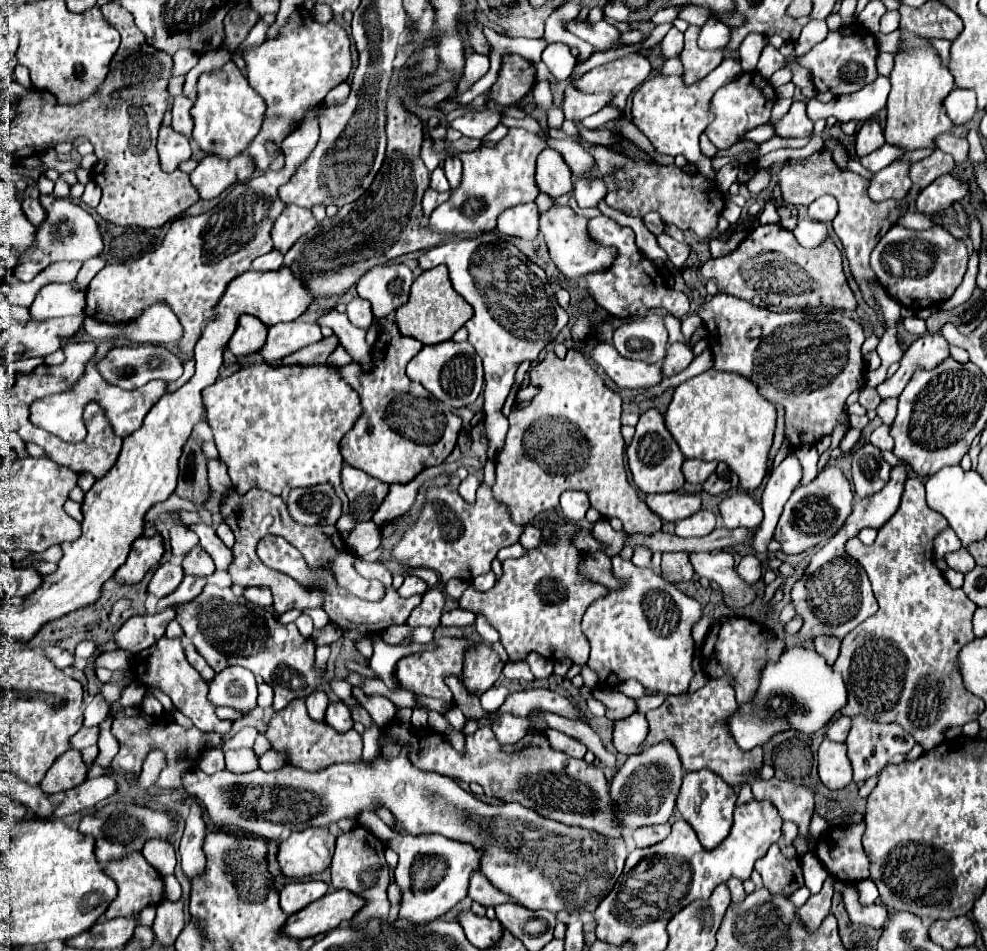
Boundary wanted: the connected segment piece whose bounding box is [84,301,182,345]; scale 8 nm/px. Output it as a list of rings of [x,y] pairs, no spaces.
[[[156,301],[148,305],[138,317],[130,319],[128,323],[96,323],[92,317],[85,317],[84,330],[88,335],[100,341],[108,339],[128,339],[134,343],[152,343],[152,345],[166,345],[176,343],[182,335],[182,327],[174,311],[168,303]]]

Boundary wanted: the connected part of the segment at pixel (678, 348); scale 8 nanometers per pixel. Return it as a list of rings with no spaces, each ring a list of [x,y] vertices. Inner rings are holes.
[[[672,343],[668,347],[664,363],[662,363],[662,375],[670,377],[670,375],[680,373],[684,367],[690,365],[692,359],[694,359],[694,355],[692,355],[692,349],[688,345],[684,345],[684,343]]]

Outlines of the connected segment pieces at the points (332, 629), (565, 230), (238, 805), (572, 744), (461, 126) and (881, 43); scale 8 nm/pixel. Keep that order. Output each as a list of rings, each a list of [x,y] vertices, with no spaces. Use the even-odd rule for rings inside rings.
[[[328,623],[326,627],[316,629],[316,631],[312,633],[312,641],[314,641],[316,645],[330,645],[330,643],[338,641],[340,637],[342,637],[342,629],[336,627],[334,623]]]
[[[554,203],[548,211],[540,213],[540,233],[542,233],[542,237],[548,245],[550,257],[558,265],[558,269],[566,277],[572,277],[572,279],[580,279],[580,277],[584,277],[586,273],[592,273],[592,271],[604,271],[606,267],[610,267],[610,263],[616,255],[616,251],[588,241],[586,223],[588,223],[588,219],[576,215],[570,205]]]
[[[402,747],[396,757],[384,759],[382,755],[378,755],[372,761],[362,759],[358,763],[328,765],[320,771],[302,771],[284,765],[270,773],[256,769],[250,773],[236,775],[224,769],[208,777],[198,767],[194,767],[194,771],[188,771],[188,775],[184,777],[184,789],[186,793],[192,793],[192,797],[206,809],[216,829],[230,833],[240,831],[246,835],[262,837],[266,841],[278,841],[292,831],[304,831],[308,827],[330,827],[344,817],[358,821],[362,811],[376,813],[380,807],[386,807],[410,835],[440,833],[452,841],[472,845],[480,853],[480,873],[498,891],[512,897],[518,905],[526,909],[546,909],[552,913],[580,913],[582,907],[594,913],[600,901],[612,891],[628,857],[628,845],[624,839],[610,839],[596,831],[568,827],[560,821],[546,819],[536,811],[522,807],[520,803],[482,803],[472,793],[464,791],[454,779],[414,767],[408,759],[408,747]]]
[[[544,729],[544,733],[546,733],[552,749],[568,753],[570,757],[576,757],[576,759],[582,759],[586,755],[586,747],[578,739],[568,737],[568,735],[564,735],[564,733],[556,731],[556,729]]]
[[[486,109],[482,113],[474,113],[474,115],[464,115],[464,117],[458,117],[450,123],[452,129],[464,133],[466,137],[472,137],[472,139],[482,139],[490,129],[494,129],[500,119],[504,117],[502,111],[498,109]]]
[[[892,31],[888,35],[878,33],[876,35],[876,43],[880,51],[888,51],[888,53],[898,53],[900,45],[902,45],[902,33],[900,31]]]

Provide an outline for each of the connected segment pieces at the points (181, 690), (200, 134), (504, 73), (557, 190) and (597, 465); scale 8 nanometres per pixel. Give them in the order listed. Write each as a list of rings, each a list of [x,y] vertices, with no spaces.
[[[160,637],[152,647],[148,647],[146,651],[134,655],[134,671],[136,671],[136,679],[144,685],[144,687],[156,687],[160,691],[164,691],[170,699],[172,705],[186,715],[194,727],[198,727],[200,731],[218,731],[218,733],[228,733],[232,723],[230,721],[220,721],[216,717],[216,707],[206,699],[208,693],[208,683],[200,677],[200,673],[186,661],[184,649],[180,645],[180,639],[174,637]]]
[[[228,61],[222,69],[202,73],[198,79],[198,95],[192,107],[194,133],[192,139],[206,155],[216,155],[220,159],[232,159],[246,151],[252,139],[260,133],[266,107],[264,99],[252,91],[246,77],[240,73],[234,61]]]
[[[506,55],[498,81],[492,85],[490,99],[500,105],[514,105],[534,85],[534,65],[520,55]]]
[[[544,149],[536,161],[536,185],[550,197],[560,197],[572,189],[570,167],[556,149]]]
[[[568,349],[566,359],[558,359],[554,351],[532,367],[530,381],[540,385],[540,393],[530,401],[528,407],[511,411],[508,421],[510,429],[504,447],[496,455],[496,483],[492,485],[492,495],[498,503],[508,507],[510,519],[516,525],[528,525],[538,513],[556,509],[558,497],[564,489],[582,489],[590,497],[590,505],[606,519],[618,517],[624,523],[626,533],[652,535],[662,527],[662,521],[652,513],[638,491],[628,483],[624,471],[624,439],[620,433],[620,413],[622,399],[618,393],[608,389],[598,373],[588,365],[582,353]]]

